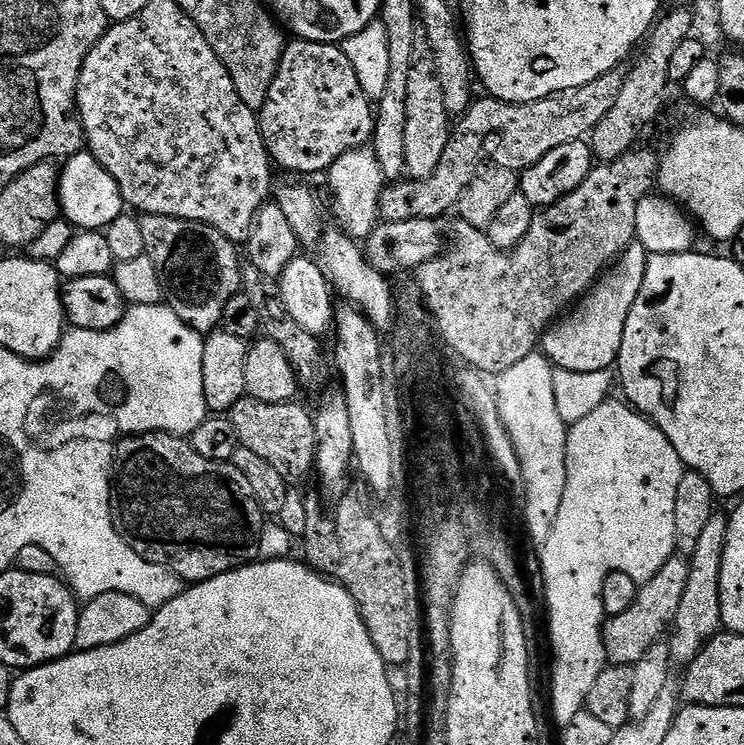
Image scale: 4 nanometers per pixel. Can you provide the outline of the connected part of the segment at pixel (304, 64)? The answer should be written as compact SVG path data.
M299 38L285 47L278 74L270 86L264 107L259 109L258 119L269 156L288 172L327 173L342 154L365 147L373 139L376 128L373 101L362 90L362 82L358 82L358 74L354 74L354 66L350 66L350 58L346 58L343 47Z

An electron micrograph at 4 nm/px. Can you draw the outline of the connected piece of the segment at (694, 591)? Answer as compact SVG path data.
M713 514L698 546L690 553L690 578L686 582L686 594L682 594L682 606L678 606L678 618L674 625L676 637L670 640L673 661L677 665L687 666L721 631L722 606L720 605L720 575L722 574L722 554L726 550L728 516Z

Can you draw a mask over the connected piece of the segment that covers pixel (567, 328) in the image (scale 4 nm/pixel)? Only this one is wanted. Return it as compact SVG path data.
M633 242L619 260L580 297L575 307L545 332L542 352L555 367L593 372L609 370L619 361L626 318L630 318L638 290L642 290L649 255L639 242Z

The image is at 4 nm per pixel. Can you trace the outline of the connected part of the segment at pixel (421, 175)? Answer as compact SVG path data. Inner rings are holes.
M423 38L417 39L414 46L407 93L405 148L407 175L417 180L425 180L427 176L438 170L442 156L446 154L450 135L450 117L446 110L446 98L442 94L442 81L438 78L436 55L430 50L428 41Z

